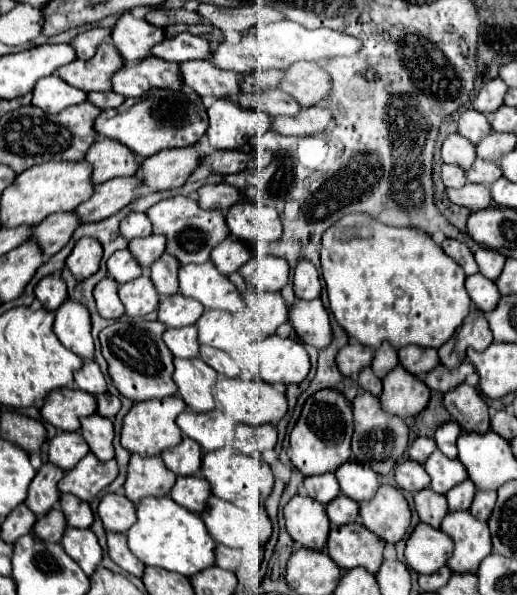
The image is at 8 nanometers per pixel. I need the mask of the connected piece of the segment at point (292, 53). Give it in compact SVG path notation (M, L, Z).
M279 21L265 27L253 27L249 29L239 43L223 41L217 49L213 49L213 55L209 61L213 61L221 69L229 69L235 73L253 73L253 71L265 71L265 69L289 69L295 61L319 61L329 57L343 57L343 55L355 55L361 49L361 41L333 31L333 29L305 29L299 23L293 21Z

